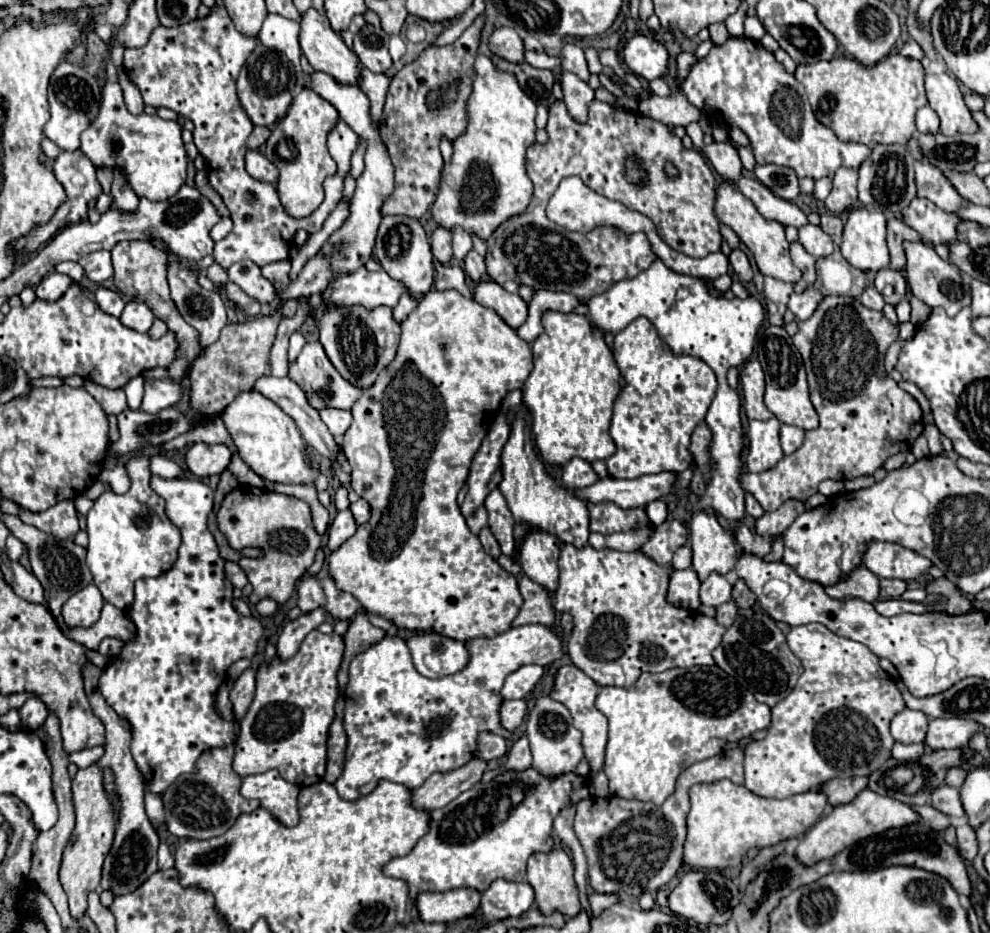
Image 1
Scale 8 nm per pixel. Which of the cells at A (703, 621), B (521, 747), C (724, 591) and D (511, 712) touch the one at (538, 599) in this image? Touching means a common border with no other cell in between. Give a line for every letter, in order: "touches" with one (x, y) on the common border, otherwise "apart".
A: touches (552, 606)
B: apart
C: apart
D: apart

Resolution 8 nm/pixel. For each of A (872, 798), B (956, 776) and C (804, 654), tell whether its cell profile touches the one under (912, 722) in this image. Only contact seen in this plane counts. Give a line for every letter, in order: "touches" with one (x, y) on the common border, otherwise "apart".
A: apart
B: apart
C: touches (890, 721)

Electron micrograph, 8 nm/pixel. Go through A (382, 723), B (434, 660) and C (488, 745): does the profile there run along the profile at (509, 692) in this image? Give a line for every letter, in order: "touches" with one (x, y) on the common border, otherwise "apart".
A: touches (513, 672)
B: apart
C: apart

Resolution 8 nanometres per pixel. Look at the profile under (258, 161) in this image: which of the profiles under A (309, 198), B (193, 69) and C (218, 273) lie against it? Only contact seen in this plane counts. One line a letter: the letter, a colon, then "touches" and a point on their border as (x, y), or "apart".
A: touches (273, 163)
B: touches (252, 175)
C: apart

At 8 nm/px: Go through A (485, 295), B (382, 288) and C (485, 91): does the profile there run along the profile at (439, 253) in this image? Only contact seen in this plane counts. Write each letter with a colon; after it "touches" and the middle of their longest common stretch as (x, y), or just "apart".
A: apart
B: apart
C: touches (444, 228)

